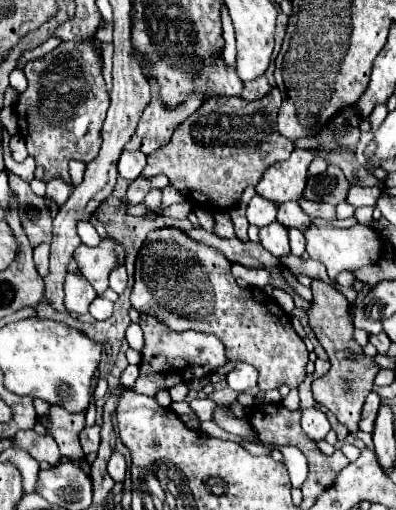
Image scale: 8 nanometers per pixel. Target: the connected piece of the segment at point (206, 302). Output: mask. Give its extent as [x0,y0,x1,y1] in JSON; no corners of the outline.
[131,227,309,405]

